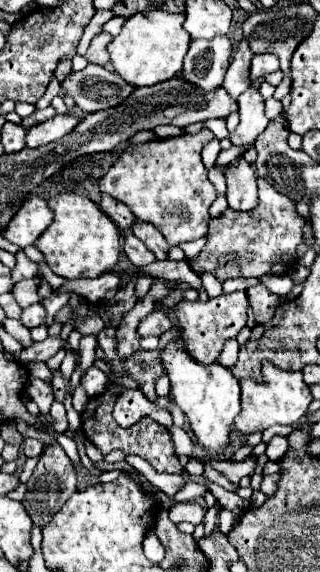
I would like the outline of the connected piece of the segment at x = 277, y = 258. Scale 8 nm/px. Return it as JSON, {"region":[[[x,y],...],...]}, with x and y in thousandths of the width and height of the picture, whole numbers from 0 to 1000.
{"region":[[[806,311],[813,357],[788,371],[706,367],[700,378],[656,385],[650,427],[619,451],[594,455],[606,476],[644,472],[688,493],[719,486],[781,486],[825,479],[894,479],[925,455],[925,430],[944,423],[944,378],[919,367],[919,353],[900,343],[863,336],[831,315]]]}

